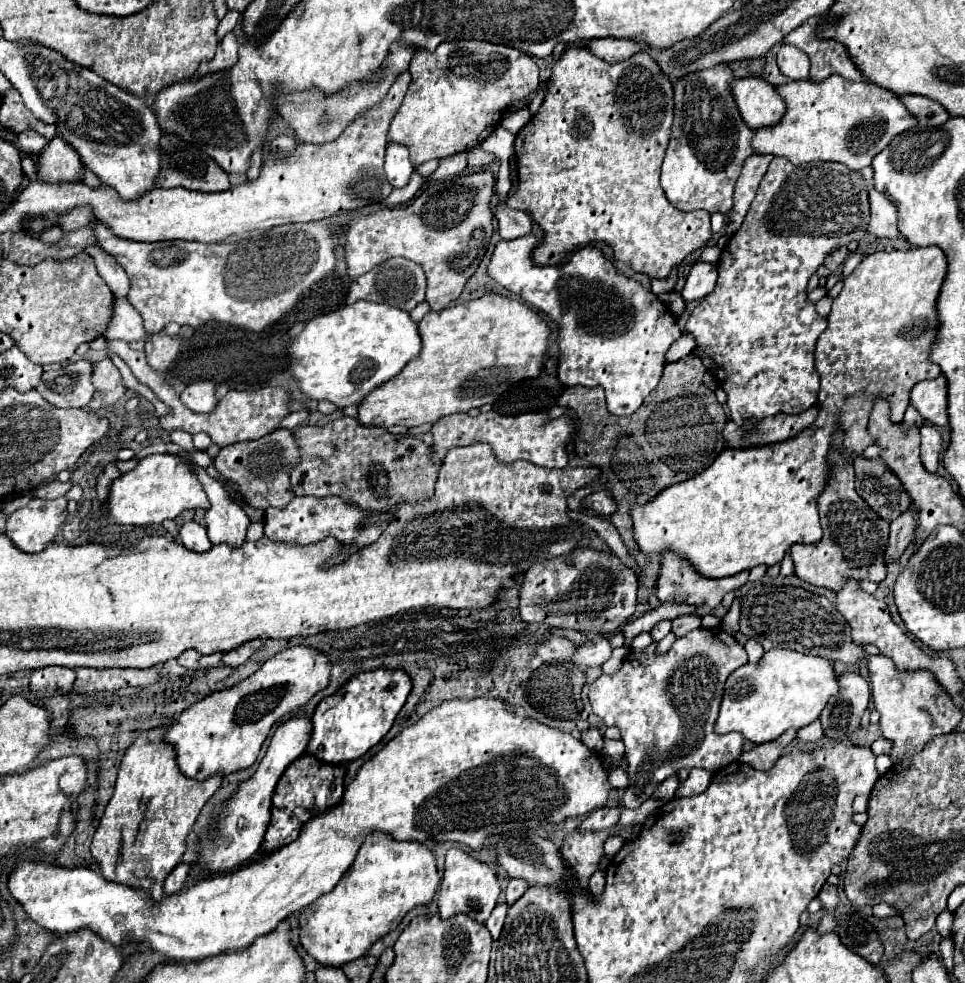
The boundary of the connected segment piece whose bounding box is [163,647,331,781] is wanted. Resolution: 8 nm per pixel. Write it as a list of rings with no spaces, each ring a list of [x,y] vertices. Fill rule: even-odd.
[[[289,647],[283,653],[271,657],[261,669],[257,669],[245,681],[233,685],[231,689],[215,691],[213,695],[207,695],[205,699],[193,703],[193,707],[187,707],[179,717],[173,719],[173,723],[163,733],[163,739],[175,749],[181,773],[195,781],[205,781],[215,773],[229,775],[241,769],[249,769],[257,761],[261,745],[271,733],[271,727],[277,721],[281,721],[287,713],[295,711],[297,707],[303,707],[317,691],[325,689],[329,685],[329,671],[329,659],[323,653],[309,647]]]

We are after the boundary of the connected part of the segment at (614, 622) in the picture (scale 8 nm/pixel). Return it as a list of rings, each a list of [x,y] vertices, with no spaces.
[[[577,547],[561,559],[535,563],[525,571],[519,587],[519,613],[523,621],[537,621],[549,627],[577,631],[615,633],[635,613],[637,577],[615,555]]]

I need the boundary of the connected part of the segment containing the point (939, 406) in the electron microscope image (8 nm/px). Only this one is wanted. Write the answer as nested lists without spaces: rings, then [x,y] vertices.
[[[943,375],[931,381],[919,381],[911,389],[909,401],[931,425],[947,425],[947,381]]]

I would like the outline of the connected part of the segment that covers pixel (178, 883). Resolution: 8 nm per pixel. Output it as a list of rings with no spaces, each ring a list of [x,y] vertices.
[[[180,862],[175,869],[169,873],[169,877],[167,877],[165,885],[163,885],[163,889],[165,889],[167,895],[173,895],[173,893],[181,891],[185,885],[185,881],[187,881],[189,869],[191,869],[189,863]]]

